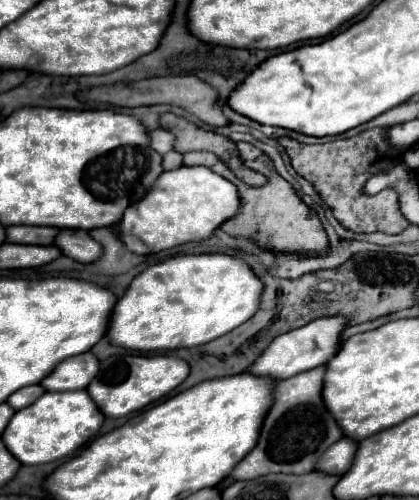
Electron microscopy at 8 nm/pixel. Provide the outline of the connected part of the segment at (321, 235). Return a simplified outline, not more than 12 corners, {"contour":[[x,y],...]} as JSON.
{"contour":[[251,149],[253,189],[217,155],[193,151],[183,165],[205,165],[239,191],[239,213],[221,229],[273,251],[325,253],[315,213]]}

